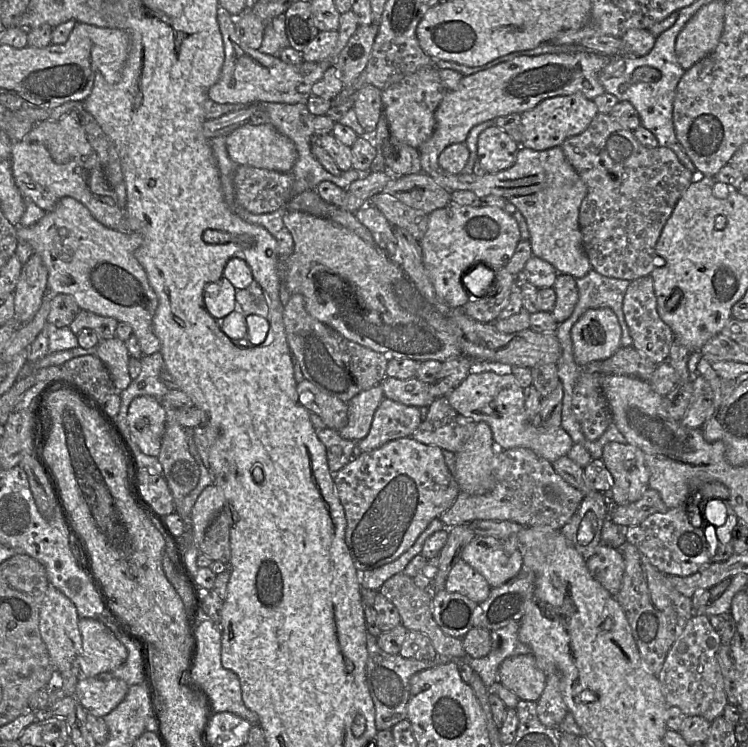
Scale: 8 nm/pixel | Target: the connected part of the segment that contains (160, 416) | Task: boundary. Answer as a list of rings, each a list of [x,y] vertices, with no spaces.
[[[150,395],[134,398],[129,405],[127,422],[131,437],[140,450],[157,457],[166,425],[166,411],[161,402]]]

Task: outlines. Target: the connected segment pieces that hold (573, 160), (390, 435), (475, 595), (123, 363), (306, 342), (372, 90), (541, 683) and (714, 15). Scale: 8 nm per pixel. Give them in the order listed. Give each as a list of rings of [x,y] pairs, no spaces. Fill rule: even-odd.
[[[598,113],[586,130],[567,138],[560,147],[587,187],[578,221],[582,247],[592,269],[607,277],[632,281],[649,275],[655,266],[663,265],[664,260],[656,256],[655,246],[676,203],[692,183],[692,172],[670,148],[642,145],[633,131],[623,128],[609,114]]]
[[[384,397],[373,415],[369,433],[357,442],[358,453],[379,448],[391,440],[409,437],[421,422],[419,407]]]
[[[462,558],[452,566],[445,584],[445,590],[459,593],[476,603],[485,601],[491,591],[486,579]]]
[[[116,336],[100,339],[96,345],[96,356],[106,366],[115,388],[118,391],[126,389],[132,381],[128,369],[130,355],[126,343]]]
[[[292,294],[284,306],[283,323],[293,362],[295,358],[305,379],[322,392],[347,403],[360,392],[380,384],[386,377],[388,356],[348,340],[313,318],[306,310],[301,294]]]
[[[371,84],[363,86],[355,94],[353,110],[367,135],[374,133],[382,115],[382,90]]]
[[[532,653],[506,658],[499,667],[498,680],[519,699],[527,701],[537,701],[546,686],[546,674],[538,667]]]
[[[713,1],[703,6],[679,33],[675,54],[685,71],[710,54],[718,45],[724,29],[726,3]]]

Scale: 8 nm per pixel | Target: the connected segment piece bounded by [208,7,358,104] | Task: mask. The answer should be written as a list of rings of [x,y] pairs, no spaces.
[[[225,8],[217,10],[217,21],[224,44],[224,63],[219,80],[208,91],[209,100],[218,104],[253,103],[305,103],[312,95],[312,86],[319,81],[325,71],[336,64],[338,55],[358,27],[356,15],[352,10],[340,15],[339,38],[333,54],[320,62],[302,61],[293,65],[283,62],[279,57],[267,55],[243,44],[235,30],[235,17]]]

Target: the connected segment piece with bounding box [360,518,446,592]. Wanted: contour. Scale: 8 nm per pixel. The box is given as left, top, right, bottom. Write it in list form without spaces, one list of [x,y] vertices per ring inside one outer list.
[[[436,518],[419,535],[415,543],[393,562],[379,568],[366,570],[360,573],[361,587],[379,591],[383,583],[395,574],[402,573],[408,563],[421,553],[425,540],[433,533],[446,529],[443,522]]]

